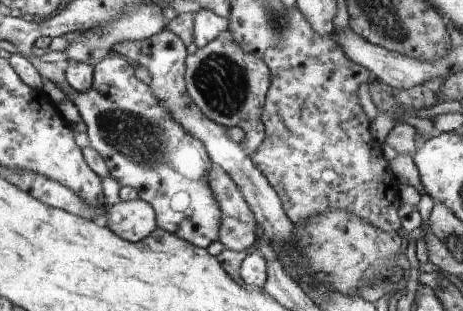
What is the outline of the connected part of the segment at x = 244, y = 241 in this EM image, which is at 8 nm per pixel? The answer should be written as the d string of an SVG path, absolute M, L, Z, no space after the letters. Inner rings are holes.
M218 166L211 172L210 184L222 209L219 240L224 248L236 252L254 250L257 218L240 187L227 171Z

